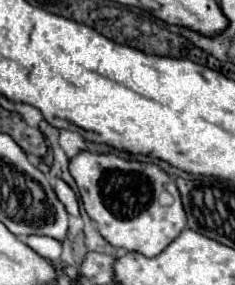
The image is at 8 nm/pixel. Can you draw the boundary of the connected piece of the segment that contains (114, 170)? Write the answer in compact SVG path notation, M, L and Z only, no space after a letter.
M80 151L70 159L68 167L86 213L110 245L156 257L186 229L186 213L178 187L158 165L122 159L114 153Z

